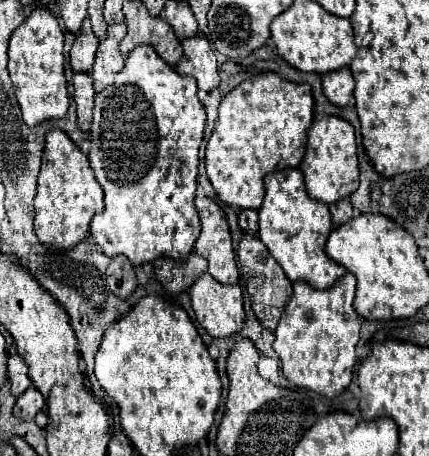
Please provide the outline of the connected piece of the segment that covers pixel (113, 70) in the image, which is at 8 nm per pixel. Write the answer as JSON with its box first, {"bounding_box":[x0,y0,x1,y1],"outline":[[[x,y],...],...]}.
{"bounding_box":[90,24,126,92],"outline":[[[126,24],[108,26],[108,36],[106,40],[100,42],[96,62],[90,72],[96,92],[102,92],[106,86],[110,86],[114,82],[114,74],[118,74],[124,68],[124,58],[118,50],[118,44],[124,36],[126,36]]]}

